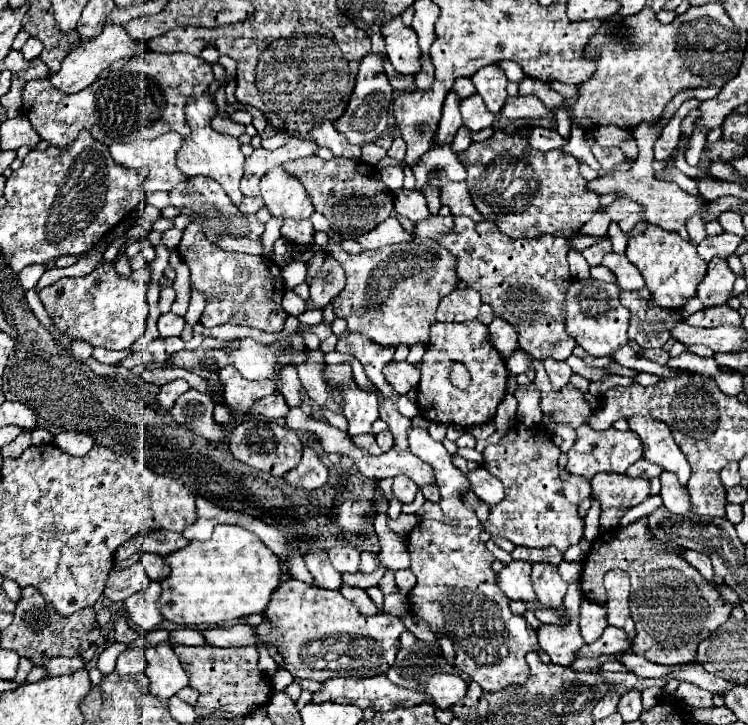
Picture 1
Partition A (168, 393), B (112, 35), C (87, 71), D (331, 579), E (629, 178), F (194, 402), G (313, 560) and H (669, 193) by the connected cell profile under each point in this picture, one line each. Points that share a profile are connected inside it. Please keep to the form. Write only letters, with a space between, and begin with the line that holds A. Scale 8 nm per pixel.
A
B C
D G
E H
F

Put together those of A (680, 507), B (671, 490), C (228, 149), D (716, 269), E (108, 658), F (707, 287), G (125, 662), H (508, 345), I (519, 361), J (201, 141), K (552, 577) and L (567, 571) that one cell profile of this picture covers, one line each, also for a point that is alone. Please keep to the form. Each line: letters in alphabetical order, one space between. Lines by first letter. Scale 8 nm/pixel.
A B
C J
D F
E
G
H
I
K
L

